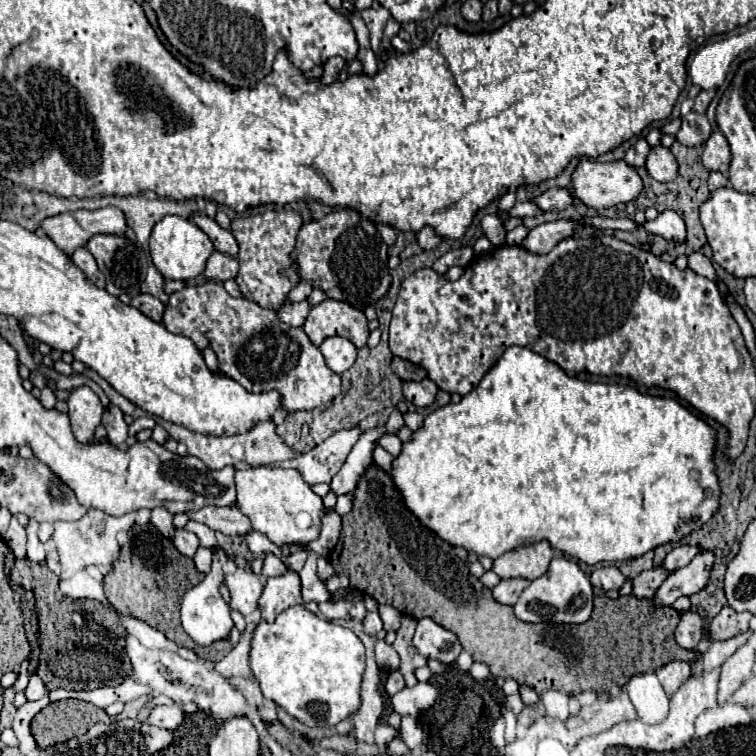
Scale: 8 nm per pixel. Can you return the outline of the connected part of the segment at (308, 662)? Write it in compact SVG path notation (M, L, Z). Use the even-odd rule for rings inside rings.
M292 606L280 616L276 622L260 622L252 636L250 648L250 668L256 676L264 698L276 702L290 716L300 720L302 724L314 726L336 726L344 718L352 716L360 708L360 682L364 674L364 644L360 638L330 620L320 620L316 614L308 612L304 606Z

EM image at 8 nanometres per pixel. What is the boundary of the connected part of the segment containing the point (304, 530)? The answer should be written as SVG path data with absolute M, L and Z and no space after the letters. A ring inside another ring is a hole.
M272 466L238 470L236 492L236 504L250 518L252 528L264 532L278 548L282 548L284 544L306 546L320 536L320 518L324 514L324 504L322 498L314 494L310 486L302 480L300 472Z

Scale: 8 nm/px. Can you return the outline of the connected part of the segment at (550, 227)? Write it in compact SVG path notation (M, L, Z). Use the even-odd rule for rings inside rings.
M556 220L546 222L530 230L530 234L520 242L520 248L532 254L548 254L560 240L572 238L578 228L586 226L582 220Z

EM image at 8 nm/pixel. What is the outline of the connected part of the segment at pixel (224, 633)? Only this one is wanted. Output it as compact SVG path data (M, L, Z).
M214 552L214 562L212 562L212 570L210 574L206 574L206 578L194 586L192 590L186 592L182 606L180 606L180 614L182 614L182 626L186 630L186 634L200 646L210 646L216 640L228 638L234 622L230 618L230 606L228 602L222 598L220 594L220 584L224 582L224 564L226 564L226 554L224 552Z

